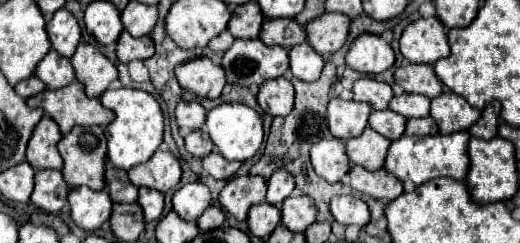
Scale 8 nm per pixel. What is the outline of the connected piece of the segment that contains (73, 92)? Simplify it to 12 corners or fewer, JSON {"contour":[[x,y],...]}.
{"contour":[[77,81],[37,97],[63,135],[75,125],[107,127],[115,117]]}

